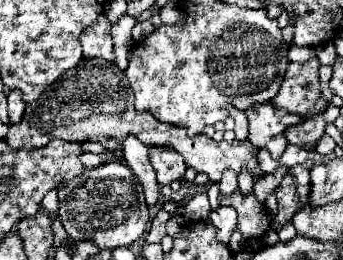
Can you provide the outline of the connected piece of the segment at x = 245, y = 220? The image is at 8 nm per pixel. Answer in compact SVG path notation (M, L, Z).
M235 189L231 195L219 195L219 205L231 205L237 211L237 227L247 239L261 239L271 227L267 207L259 203L253 193L243 195L239 189Z

